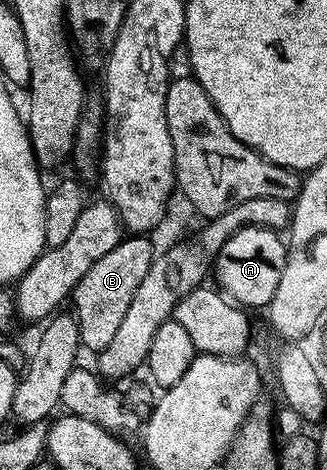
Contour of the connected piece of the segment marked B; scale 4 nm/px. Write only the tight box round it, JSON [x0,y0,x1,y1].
[71,237,155,353]

